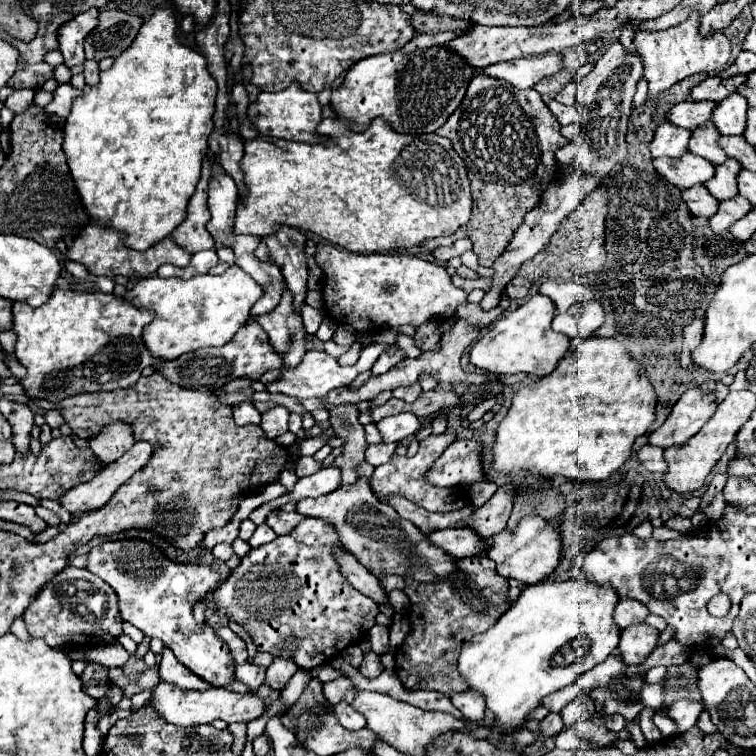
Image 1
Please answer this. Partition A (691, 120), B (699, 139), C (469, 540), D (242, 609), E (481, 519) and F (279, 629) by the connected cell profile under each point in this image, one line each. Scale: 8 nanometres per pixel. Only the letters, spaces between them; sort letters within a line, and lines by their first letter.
A
B
C
D F
E

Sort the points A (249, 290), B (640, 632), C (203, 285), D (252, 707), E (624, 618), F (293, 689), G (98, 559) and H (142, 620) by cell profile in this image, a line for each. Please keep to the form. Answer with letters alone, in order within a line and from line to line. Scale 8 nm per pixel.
A C
B
D
E
F
G H

